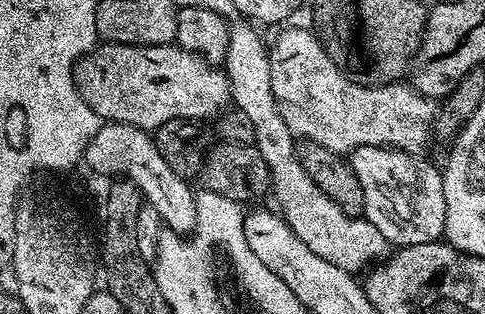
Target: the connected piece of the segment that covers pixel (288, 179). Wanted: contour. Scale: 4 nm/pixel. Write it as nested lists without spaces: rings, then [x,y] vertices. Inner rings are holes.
[[[233,21],[230,26],[228,50],[225,52],[222,69],[227,74],[232,89],[231,105],[246,112],[247,118],[254,124],[254,145],[262,160],[266,160],[266,168],[270,168],[270,194],[271,197],[276,197],[276,202],[280,205],[279,216],[311,252],[327,263],[334,264],[353,276],[367,271],[373,264],[389,257],[390,243],[367,218],[347,214],[342,208],[338,208],[338,204],[334,204],[334,200],[330,200],[330,196],[326,196],[326,192],[322,192],[322,188],[316,186],[301,155],[300,158],[296,155],[297,139],[290,128],[286,128],[286,120],[282,120],[282,114],[278,112],[278,104],[270,88],[268,50],[256,31],[259,29],[247,21],[236,21],[240,22]]]

